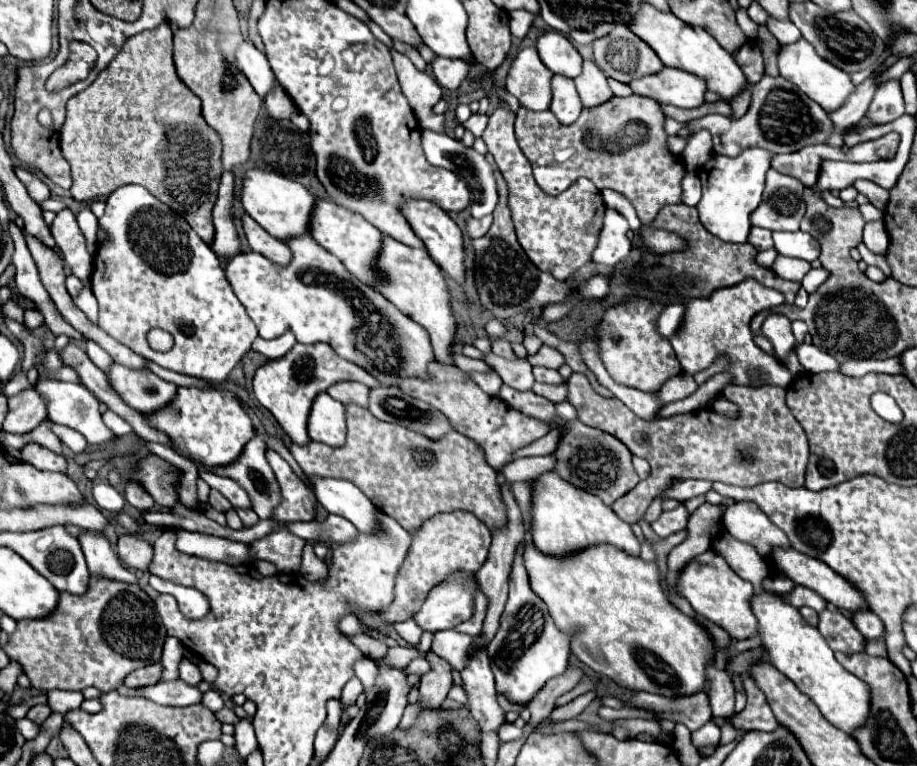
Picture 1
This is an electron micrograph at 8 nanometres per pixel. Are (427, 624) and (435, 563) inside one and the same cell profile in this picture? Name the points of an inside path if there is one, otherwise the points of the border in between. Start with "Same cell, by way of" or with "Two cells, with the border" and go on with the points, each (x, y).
Two cells, with the border (413, 618), (421, 610), (431, 589), (434, 589), (435, 585), (438, 585), (441, 581), (446, 580), (451, 573), (467, 572), (476, 574)

